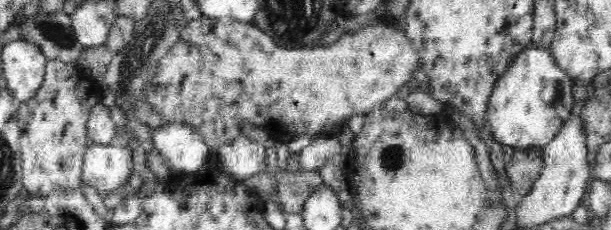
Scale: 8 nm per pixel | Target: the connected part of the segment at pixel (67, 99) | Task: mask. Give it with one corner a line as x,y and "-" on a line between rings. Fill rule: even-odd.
59,59
47,60
42,87
36,91
32,99
18,105
17,124
21,133
19,146
25,194
47,196
56,190
78,190
80,188
84,152
90,144
87,136
87,121
92,112
92,106
102,100
108,100
108,93
103,83
92,83
92,79
88,79
88,75
80,71
80,67
75,67
70,62
64,63

